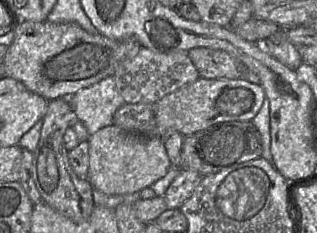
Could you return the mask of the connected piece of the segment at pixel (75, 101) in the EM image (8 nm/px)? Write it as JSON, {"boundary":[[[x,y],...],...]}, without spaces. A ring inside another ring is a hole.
{"boundary":[[[114,75],[81,89],[66,99],[90,135],[113,124],[114,114],[126,104],[117,89]]]}

